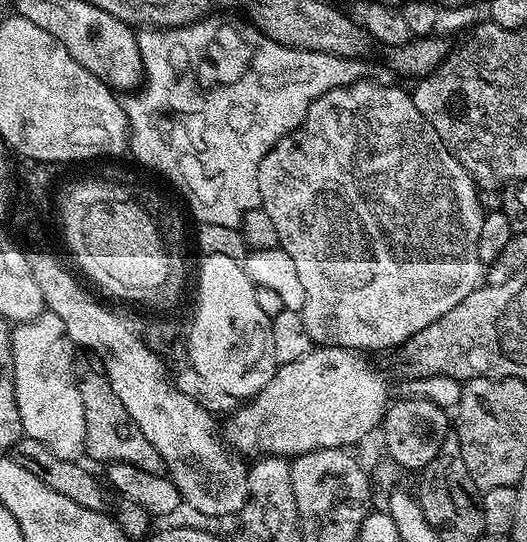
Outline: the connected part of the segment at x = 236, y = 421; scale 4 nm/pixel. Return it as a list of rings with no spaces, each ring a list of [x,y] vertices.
[[[313,347],[295,362],[279,365],[276,373],[262,386],[262,390],[247,402],[241,403],[223,421],[222,436],[233,452],[244,458],[282,456],[295,458],[323,448],[351,449],[351,444],[364,440],[381,427],[388,411],[390,395],[384,376],[367,360],[363,351],[354,348]]]

